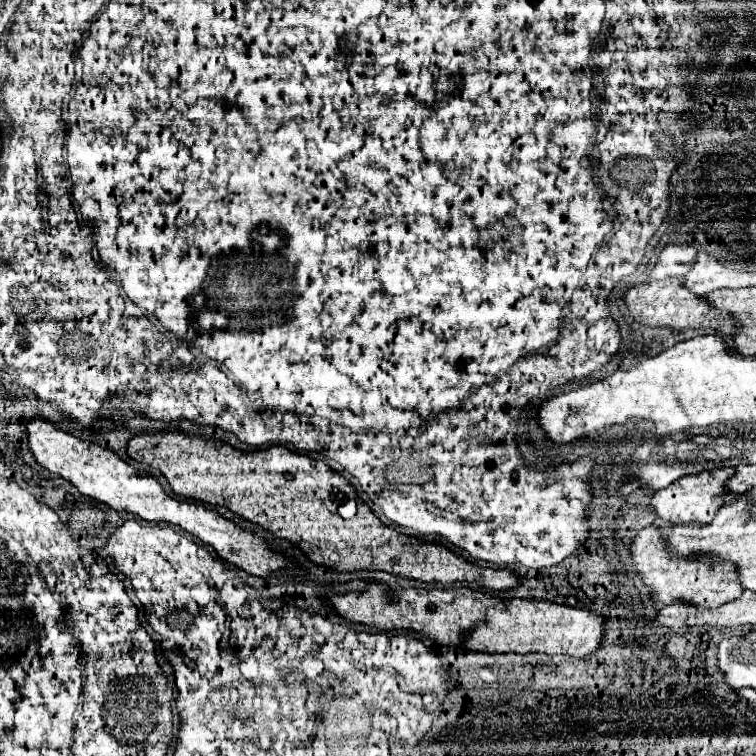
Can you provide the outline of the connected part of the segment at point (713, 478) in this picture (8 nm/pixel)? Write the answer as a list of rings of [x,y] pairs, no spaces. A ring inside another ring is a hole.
[[[731,467],[727,469],[713,469],[713,471],[701,471],[695,475],[685,475],[671,483],[671,487],[665,487],[661,491],[655,491],[651,495],[651,507],[655,513],[663,519],[671,521],[685,521],[685,523],[707,523],[713,521],[717,509],[719,509],[719,497],[725,493],[725,481],[733,475],[735,471]]]

